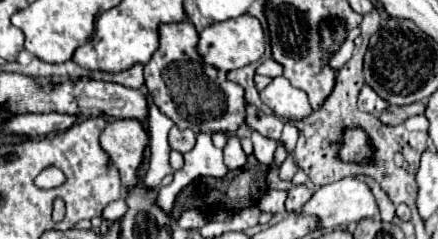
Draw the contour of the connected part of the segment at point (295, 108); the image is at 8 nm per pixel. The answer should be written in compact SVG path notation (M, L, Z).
M283 76L273 78L273 82L265 90L261 90L261 100L277 116L281 116L285 120L293 120L293 122L303 120L313 112L309 100L307 100L307 94L303 90L293 88L289 84L289 80Z

